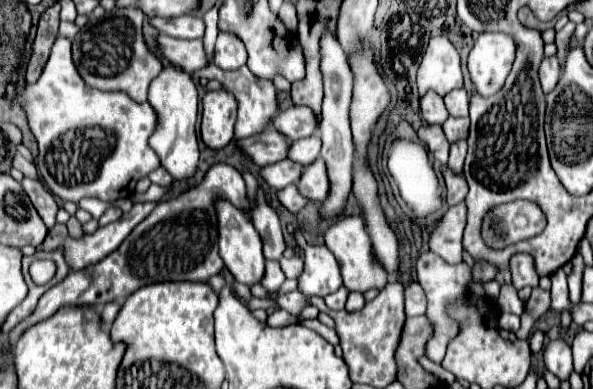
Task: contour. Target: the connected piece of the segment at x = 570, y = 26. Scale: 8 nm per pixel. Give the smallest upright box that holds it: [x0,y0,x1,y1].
[555,21,575,65]

